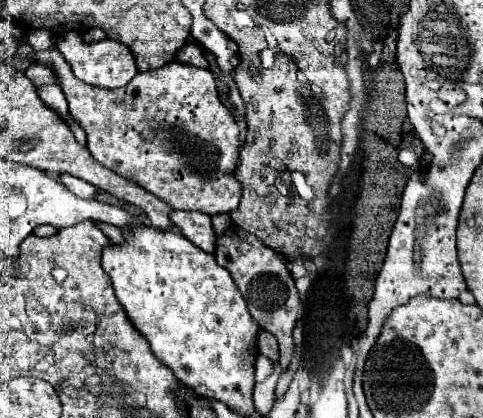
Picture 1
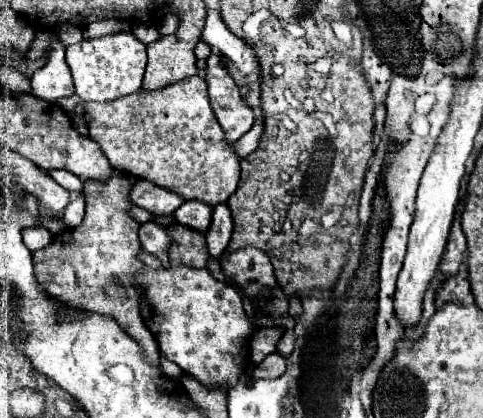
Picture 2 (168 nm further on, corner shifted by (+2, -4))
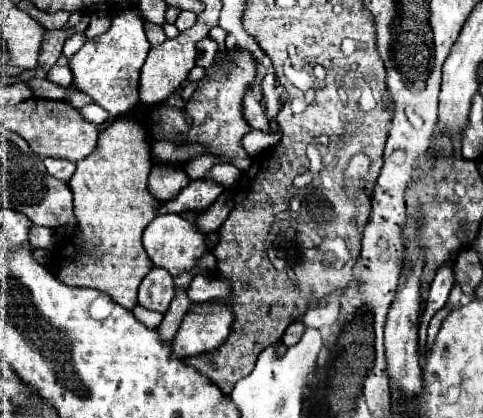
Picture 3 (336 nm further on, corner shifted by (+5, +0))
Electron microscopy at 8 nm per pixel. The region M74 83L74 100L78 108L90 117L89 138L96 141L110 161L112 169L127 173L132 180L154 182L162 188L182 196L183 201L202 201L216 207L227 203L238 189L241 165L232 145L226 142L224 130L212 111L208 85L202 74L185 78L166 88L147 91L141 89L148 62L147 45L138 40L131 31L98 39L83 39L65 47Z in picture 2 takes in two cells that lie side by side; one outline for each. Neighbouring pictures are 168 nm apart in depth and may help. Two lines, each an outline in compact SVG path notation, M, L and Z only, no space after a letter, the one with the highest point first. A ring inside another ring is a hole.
M131 31L118 32L98 39L83 39L65 47L65 60L72 73L75 95L86 103L106 103L141 89L148 62L147 45Z
M197 74L158 90L140 89L134 94L106 103L86 103L78 95L73 95L73 98L78 108L90 117L89 138L99 145L112 169L127 173L134 181L141 179L154 182L178 193L183 201L202 201L213 207L227 203L238 189L241 178L240 160L232 145L226 142L224 130L212 111L204 75Z

